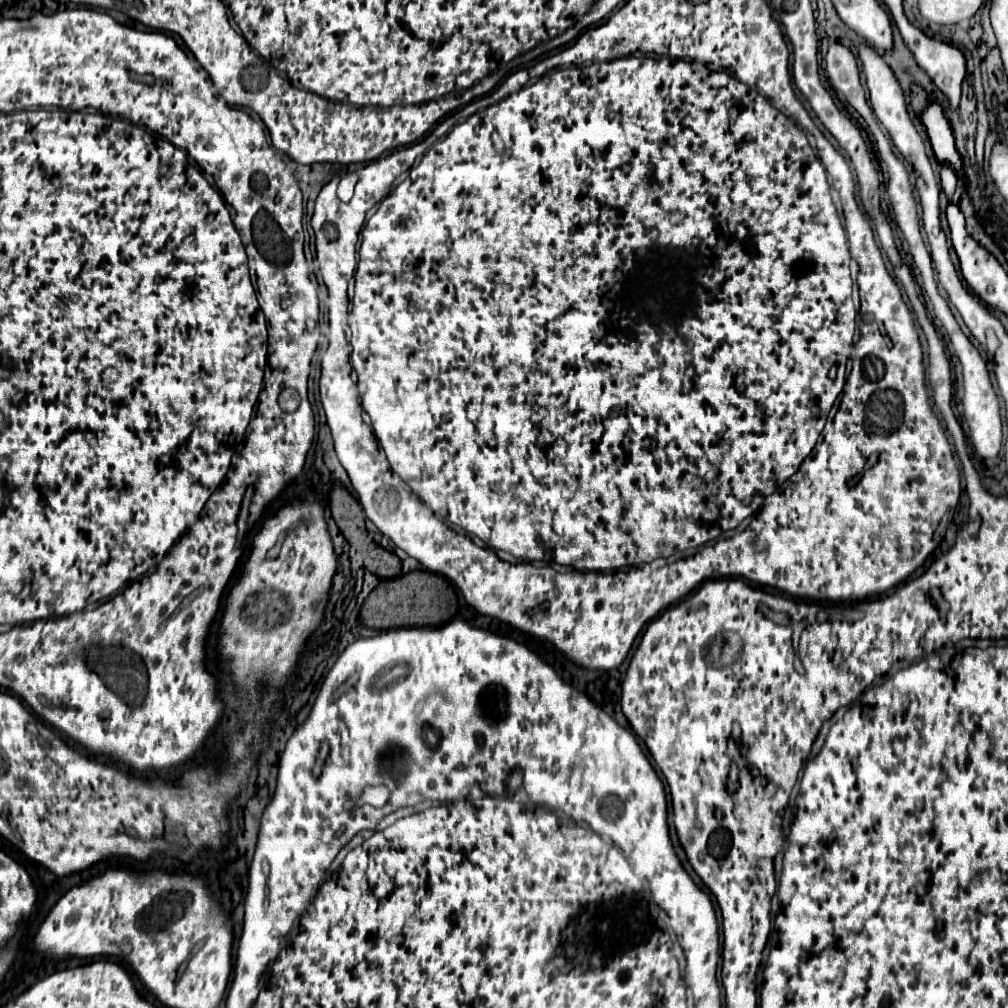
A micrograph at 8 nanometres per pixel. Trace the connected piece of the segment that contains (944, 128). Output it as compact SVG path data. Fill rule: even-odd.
M931 103L925 109L925 115L921 115L921 121L927 127L927 135L929 135L929 141L933 145L933 151L935 151L937 159L939 161L941 159L949 159L949 163L953 163L953 167L957 167L957 175L961 177L963 175L961 157L959 157L959 153L955 149L949 121L943 115L943 109L939 107L939 103Z

